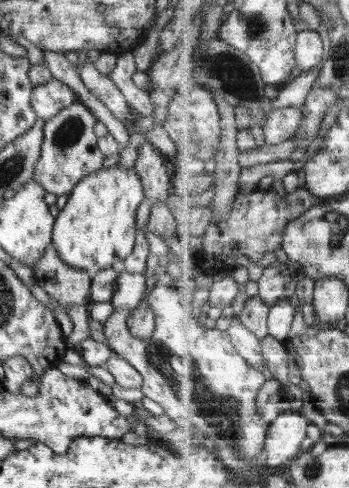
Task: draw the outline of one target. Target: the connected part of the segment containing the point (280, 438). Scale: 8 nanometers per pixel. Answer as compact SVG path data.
M286 411L270 424L267 465L286 468L305 451L303 443L312 423L307 415L299 413Z

